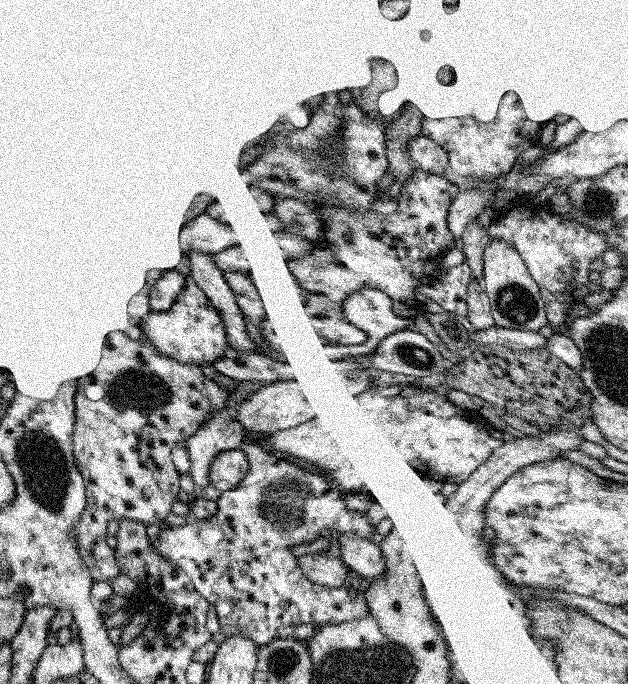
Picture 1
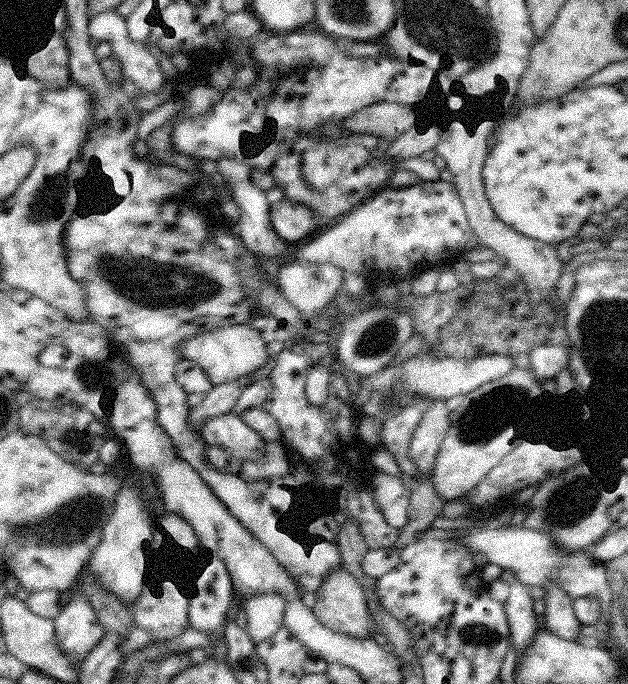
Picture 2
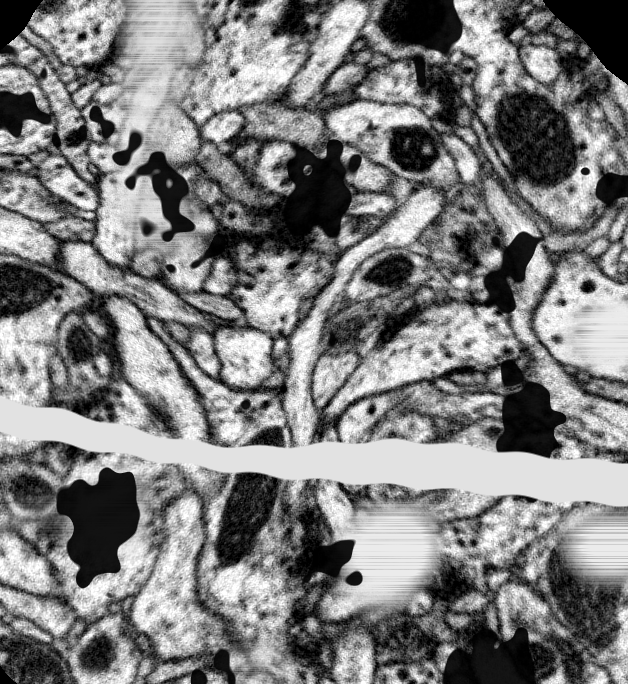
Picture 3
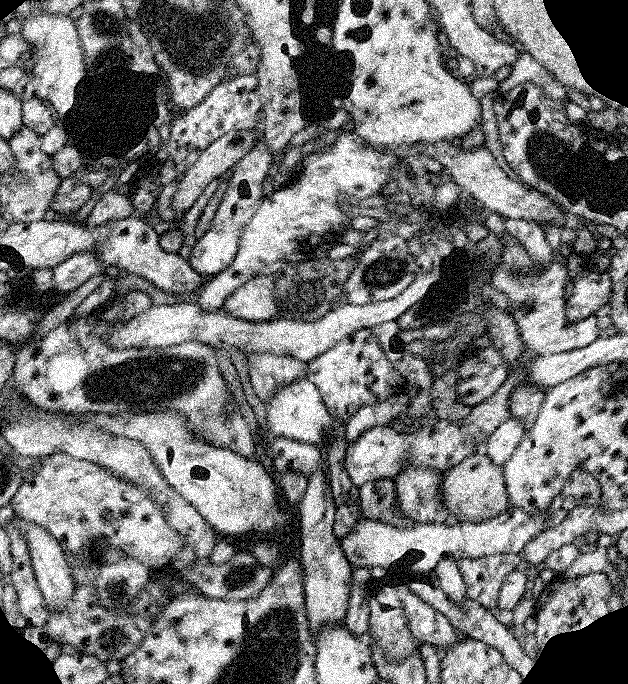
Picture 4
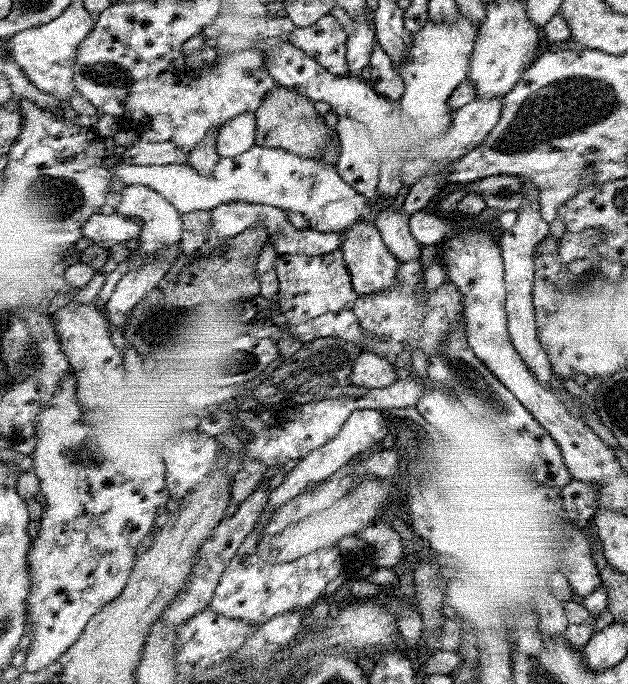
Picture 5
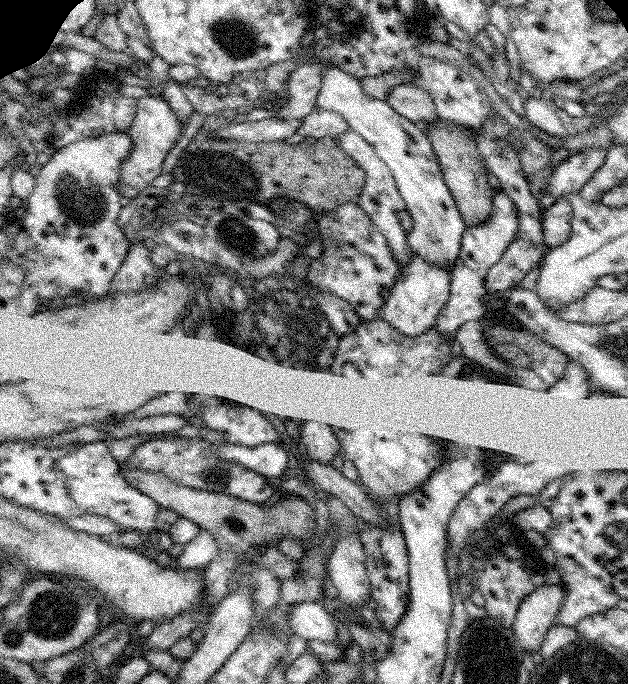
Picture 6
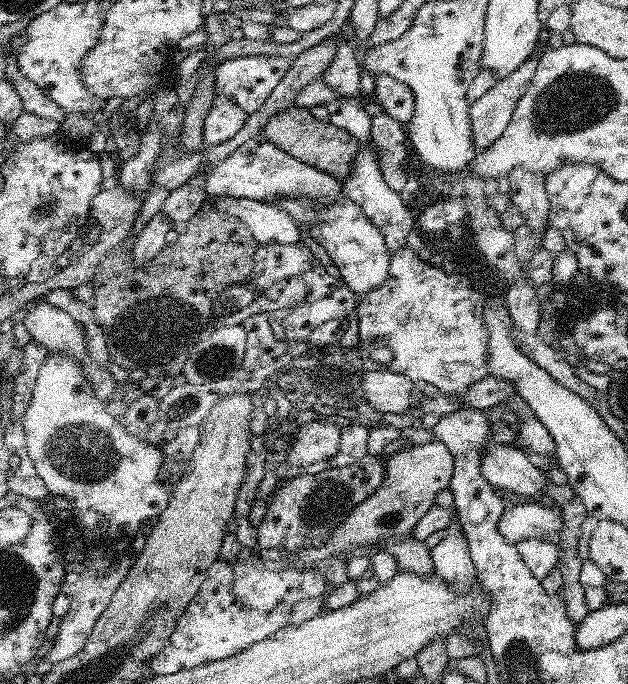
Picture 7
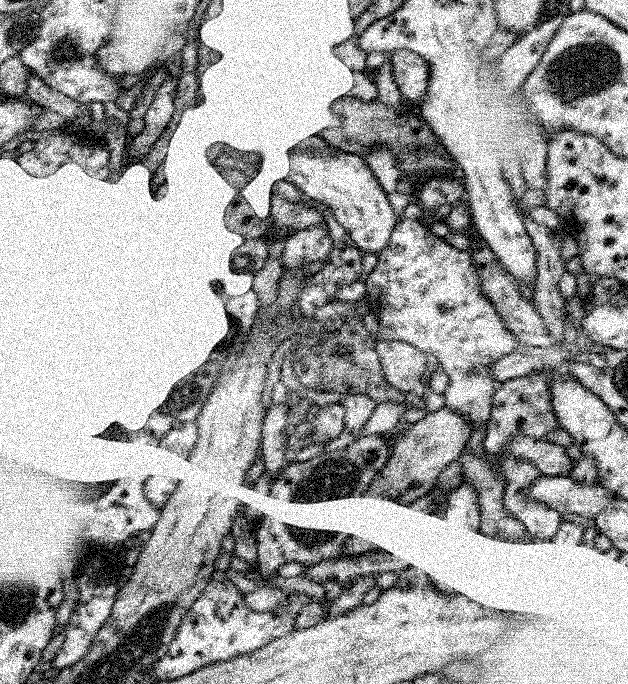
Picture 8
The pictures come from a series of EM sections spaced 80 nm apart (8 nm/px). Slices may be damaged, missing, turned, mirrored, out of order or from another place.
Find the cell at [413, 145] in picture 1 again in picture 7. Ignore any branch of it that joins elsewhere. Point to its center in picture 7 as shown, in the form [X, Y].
[225, 118]

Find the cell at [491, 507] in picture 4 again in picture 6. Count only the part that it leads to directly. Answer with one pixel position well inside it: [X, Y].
[463, 169]

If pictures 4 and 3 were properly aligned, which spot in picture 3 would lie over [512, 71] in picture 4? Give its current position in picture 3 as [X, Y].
[627, 203]

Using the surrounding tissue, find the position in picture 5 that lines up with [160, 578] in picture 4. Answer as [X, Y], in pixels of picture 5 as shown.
[563, 226]

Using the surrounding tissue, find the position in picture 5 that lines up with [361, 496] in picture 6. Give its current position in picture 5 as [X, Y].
[447, 379]

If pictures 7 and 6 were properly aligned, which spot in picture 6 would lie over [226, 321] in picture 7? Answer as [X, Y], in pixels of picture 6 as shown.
[275, 217]

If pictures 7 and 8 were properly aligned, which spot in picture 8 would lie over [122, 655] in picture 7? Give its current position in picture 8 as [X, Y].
[119, 664]

